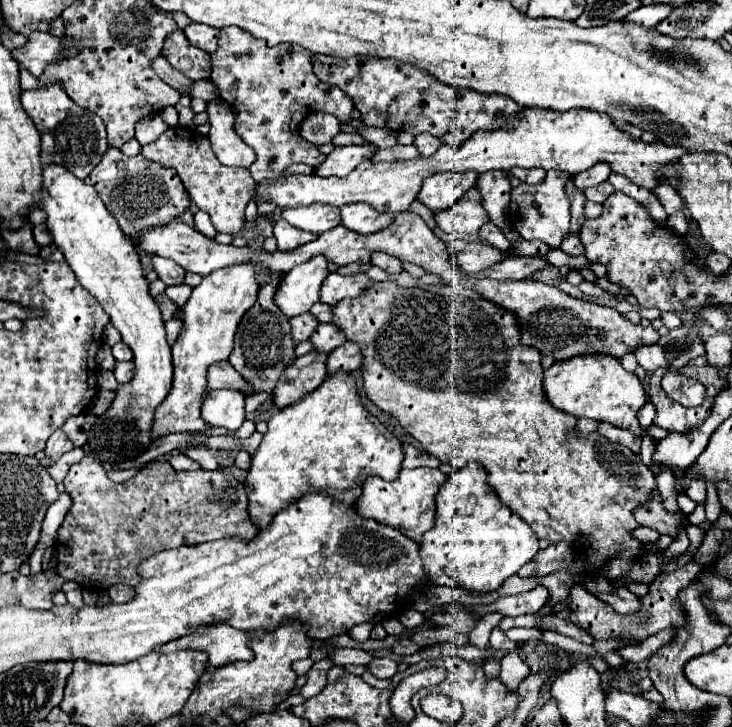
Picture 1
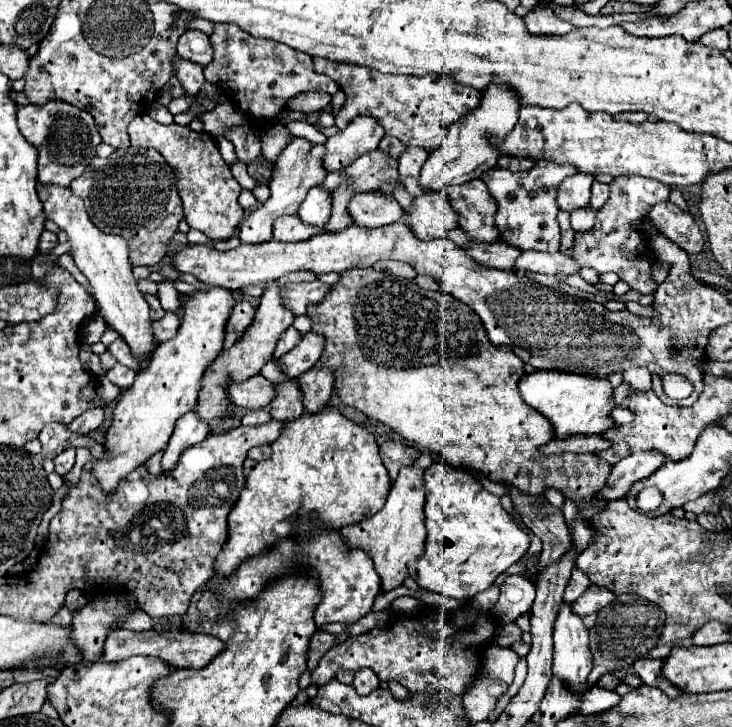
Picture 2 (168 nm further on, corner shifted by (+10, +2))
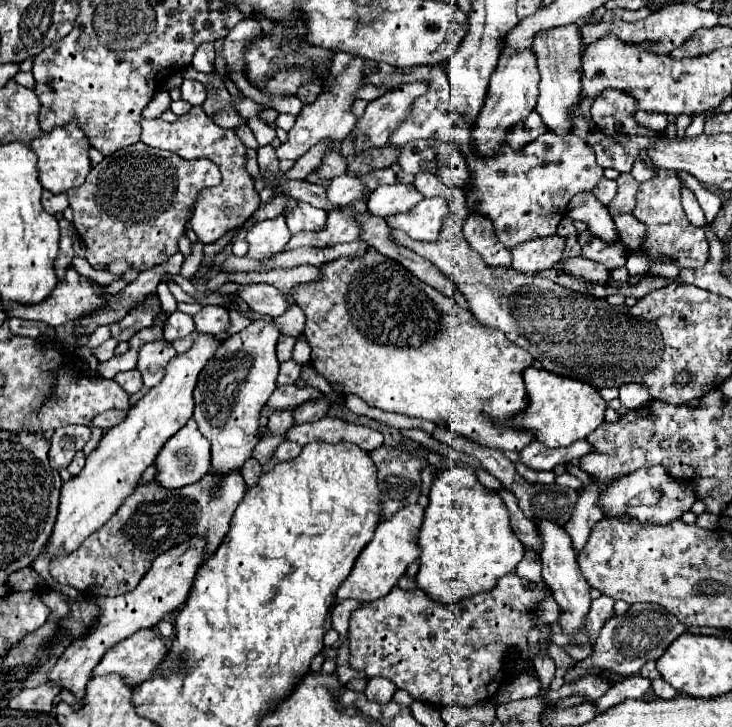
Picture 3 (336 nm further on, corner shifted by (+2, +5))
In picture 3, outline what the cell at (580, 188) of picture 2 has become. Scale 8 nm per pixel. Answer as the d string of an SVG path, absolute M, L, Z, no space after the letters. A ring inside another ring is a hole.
M592 192L576 194L568 204L568 216L588 224L588 230L604 242L622 242L608 208L592 196Z

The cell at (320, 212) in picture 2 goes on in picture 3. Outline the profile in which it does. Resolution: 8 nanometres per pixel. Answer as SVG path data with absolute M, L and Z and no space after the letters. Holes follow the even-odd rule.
M348 174L334 178L326 194L332 204L340 204L340 206L348 206L352 202L360 202L360 198L366 198L364 186L360 186L358 178L348 176Z

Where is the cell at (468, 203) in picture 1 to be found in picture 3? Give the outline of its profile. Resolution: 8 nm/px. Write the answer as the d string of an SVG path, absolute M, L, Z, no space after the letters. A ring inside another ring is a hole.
M424 198L410 212L386 218L388 226L406 232L414 240L436 242L446 218L448 206L444 198Z

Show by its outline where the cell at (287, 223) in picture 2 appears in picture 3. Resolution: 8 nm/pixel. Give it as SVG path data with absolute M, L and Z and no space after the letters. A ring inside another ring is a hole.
M298 202L290 212L286 212L286 224L292 234L298 234L302 230L322 230L326 226L328 212L314 208L306 202Z

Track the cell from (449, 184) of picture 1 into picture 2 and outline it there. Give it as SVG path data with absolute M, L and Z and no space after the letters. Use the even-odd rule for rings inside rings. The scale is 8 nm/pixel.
M488 85L480 107L468 113L468 117L456 121L456 125L450 125L448 137L442 143L442 147L430 153L420 171L420 187L430 193L442 193L450 185L468 183L486 173L488 169L496 167L498 151L488 143L488 137L508 135L518 121L518 107L520 103L516 99L516 93L512 93L506 85Z

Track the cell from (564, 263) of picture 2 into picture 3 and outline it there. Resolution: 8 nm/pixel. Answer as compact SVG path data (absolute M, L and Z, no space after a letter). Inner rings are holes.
M582 256L564 258L564 272L576 280L582 278L594 284L606 284L610 280L610 270L606 266L600 266L600 262L586 260Z

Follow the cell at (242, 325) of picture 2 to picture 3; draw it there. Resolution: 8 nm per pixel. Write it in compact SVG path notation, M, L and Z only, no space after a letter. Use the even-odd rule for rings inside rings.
M202 306L202 310L198 314L194 314L194 322L196 322L196 330L200 334L220 336L228 328L230 318L228 318L226 308L222 308L222 306Z

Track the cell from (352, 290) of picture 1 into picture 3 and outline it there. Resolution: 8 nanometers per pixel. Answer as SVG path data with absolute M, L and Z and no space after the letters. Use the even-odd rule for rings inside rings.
M250 284L250 286L240 286L236 292L254 312L268 316L268 318L278 318L284 314L288 304L292 302L292 296L284 296L278 288L270 284Z

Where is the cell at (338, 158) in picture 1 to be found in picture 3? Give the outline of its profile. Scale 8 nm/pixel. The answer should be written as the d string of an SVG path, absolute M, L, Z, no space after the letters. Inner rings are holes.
M412 82L400 86L400 90L386 92L382 98L368 104L366 114L356 122L356 150L382 148L388 144L388 138L412 110L412 102L426 92L424 82Z

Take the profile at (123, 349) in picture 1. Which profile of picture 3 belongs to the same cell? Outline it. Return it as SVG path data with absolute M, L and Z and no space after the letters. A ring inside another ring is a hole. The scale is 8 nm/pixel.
M156 340L142 346L136 368L142 372L146 388L156 386L156 382L164 378L164 366L168 364L168 358L174 358L174 356L176 356L176 350L166 340Z

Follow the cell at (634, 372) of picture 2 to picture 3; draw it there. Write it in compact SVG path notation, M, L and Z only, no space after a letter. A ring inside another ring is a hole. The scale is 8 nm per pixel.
M626 384L620 386L620 402L628 410L638 410L650 402L650 394L642 384Z

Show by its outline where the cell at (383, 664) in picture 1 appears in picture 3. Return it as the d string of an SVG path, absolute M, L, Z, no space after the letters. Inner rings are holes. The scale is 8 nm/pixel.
M370 678L364 690L366 698L374 702L390 702L394 692L396 692L396 686L388 678Z

